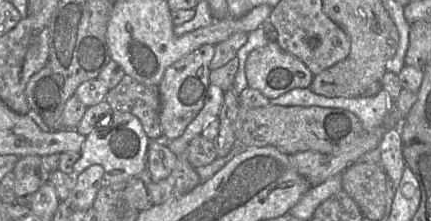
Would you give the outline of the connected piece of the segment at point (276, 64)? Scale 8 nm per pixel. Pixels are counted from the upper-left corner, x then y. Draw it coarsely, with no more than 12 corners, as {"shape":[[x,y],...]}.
{"shape":[[277,41],[248,54],[248,86],[268,99],[314,76]]}

